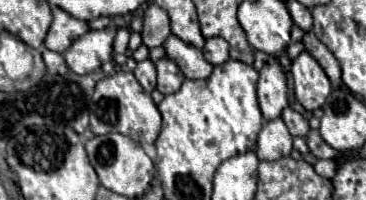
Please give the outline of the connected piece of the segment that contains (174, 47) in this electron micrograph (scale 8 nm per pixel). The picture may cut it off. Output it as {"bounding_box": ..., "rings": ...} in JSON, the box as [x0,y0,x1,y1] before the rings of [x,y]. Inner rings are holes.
{"bounding_box":[165,35,213,79],"rings":[[[171,35],[165,41],[165,49],[167,49],[167,57],[179,65],[181,73],[187,79],[207,79],[211,75],[213,65],[203,57],[201,49],[181,41],[175,35]]]}

